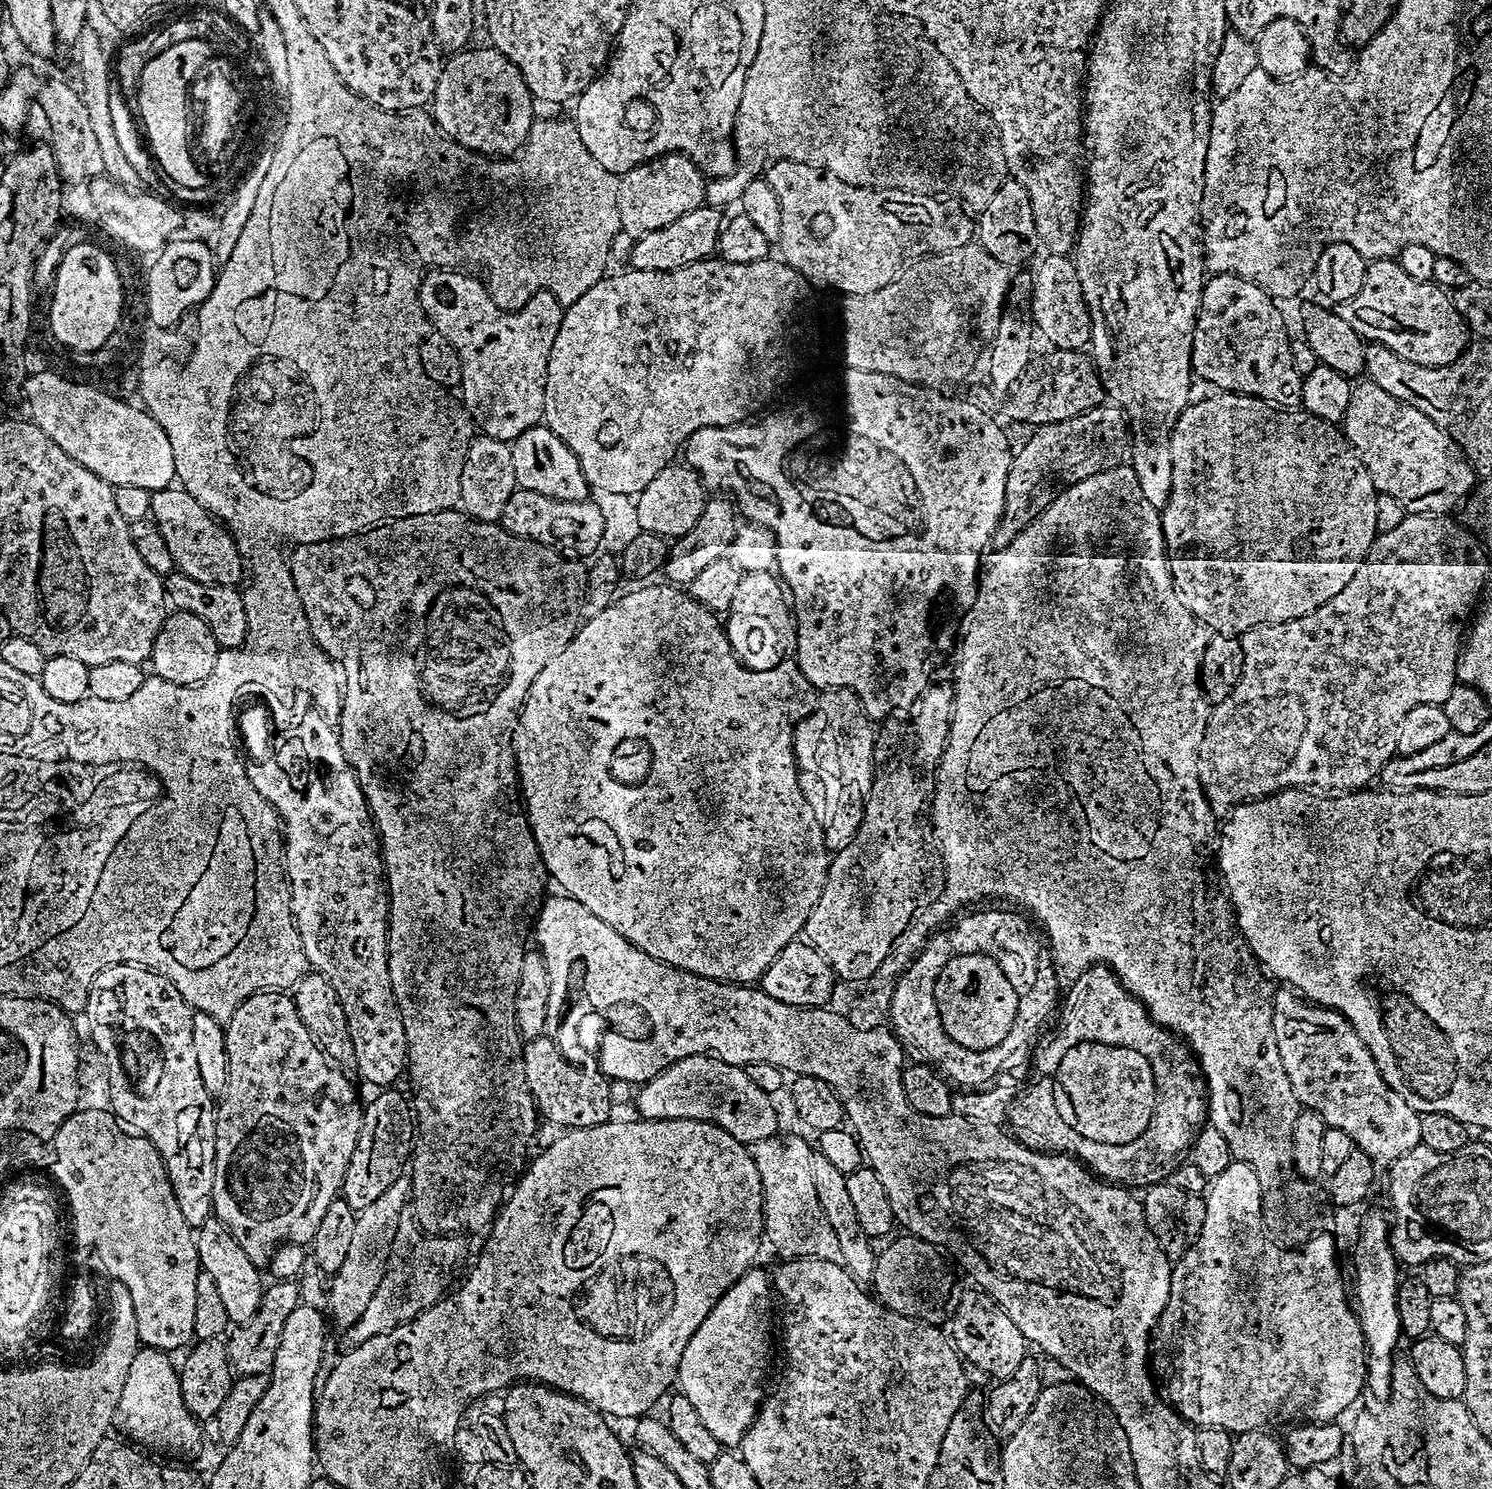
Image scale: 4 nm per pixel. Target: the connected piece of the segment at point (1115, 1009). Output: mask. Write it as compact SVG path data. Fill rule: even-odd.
M1094 964L1073 980L1076 981L1069 988L1067 985L1062 996L1062 1007L1055 1025L1060 1032L1060 1040L1048 1048L1052 1056L1062 1056L1066 1050L1074 1050L1074 1046L1079 1044L1090 1044L1090 1038L1098 1038L1098 1044L1118 1044L1125 1048L1136 1042L1142 1032L1142 1016L1145 1015L1142 1014L1143 1008L1134 1004L1134 995L1126 998L1126 994L1122 994L1125 987L1109 965Z

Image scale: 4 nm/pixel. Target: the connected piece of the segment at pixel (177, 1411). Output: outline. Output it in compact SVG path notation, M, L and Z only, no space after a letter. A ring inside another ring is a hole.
M141 1347L140 1352L134 1354L134 1362L130 1362L130 1374L126 1374L122 1398L118 1398L112 1422L115 1431L121 1432L121 1437L129 1436L124 1438L149 1453L159 1454L164 1458L192 1456L200 1448L202 1424L190 1414L190 1410L186 1410L182 1402L180 1373L177 1365L172 1365L168 1360L171 1360L169 1353L160 1352L153 1347Z

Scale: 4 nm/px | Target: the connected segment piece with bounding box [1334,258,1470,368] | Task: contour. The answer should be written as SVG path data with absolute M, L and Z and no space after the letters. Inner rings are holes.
M1395 259L1373 260L1366 270L1362 290L1347 304L1335 305L1342 322L1350 322L1361 341L1381 344L1418 366L1455 364L1470 343L1468 327L1454 310L1452 297L1431 282L1414 282Z

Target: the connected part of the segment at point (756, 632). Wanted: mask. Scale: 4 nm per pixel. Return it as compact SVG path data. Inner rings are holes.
M745 571L740 577L734 593L734 599L730 601L728 611L722 620L724 633L728 636L728 642L732 647L732 653L740 660L745 668L761 672L770 670L774 666L785 663L787 654L796 643L796 628L790 609L790 600L786 595L786 589L779 579L771 571L753 572Z

